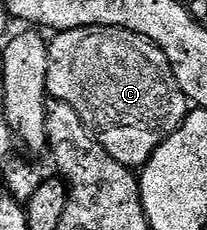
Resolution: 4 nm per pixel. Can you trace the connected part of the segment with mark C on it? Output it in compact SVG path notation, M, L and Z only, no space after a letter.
M79 27L78 29L70 29L69 31L61 31L48 44L48 94L53 100L70 105L75 111L80 112L85 123L92 128L96 134L96 139L106 149L106 153L110 153L110 157L114 157L114 161L118 161L123 167L133 169L143 168L144 164L151 159L153 153L163 145L177 129L184 126L184 119L188 116L190 110L190 101L186 97L186 93L178 85L178 77L176 70L172 68L172 63L166 57L166 53L157 43L150 42L144 35L134 33L130 29L122 29L121 27Z

